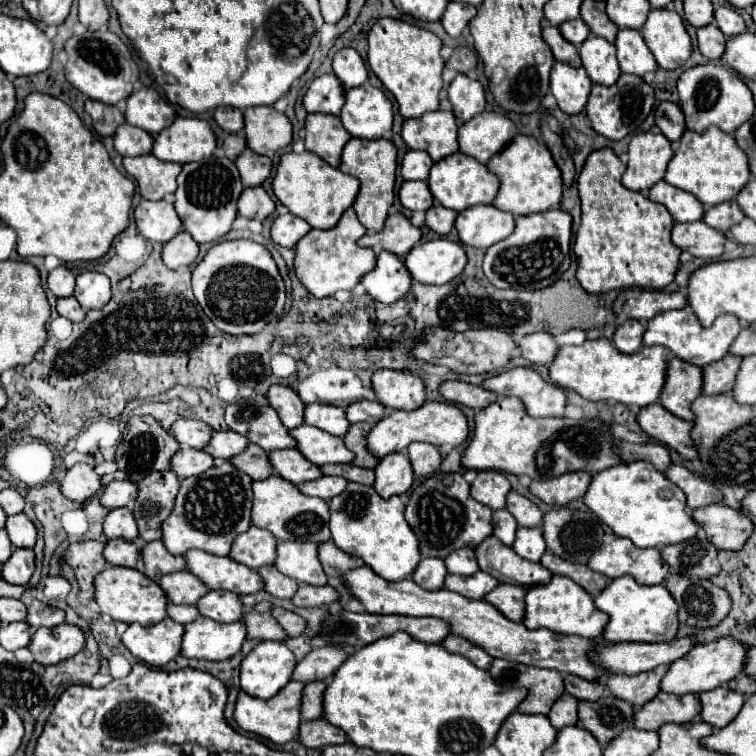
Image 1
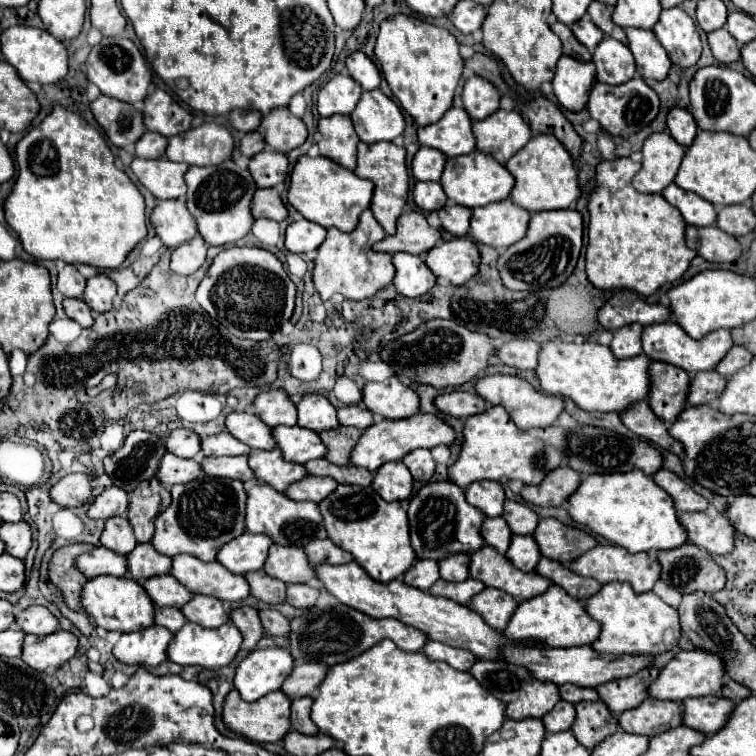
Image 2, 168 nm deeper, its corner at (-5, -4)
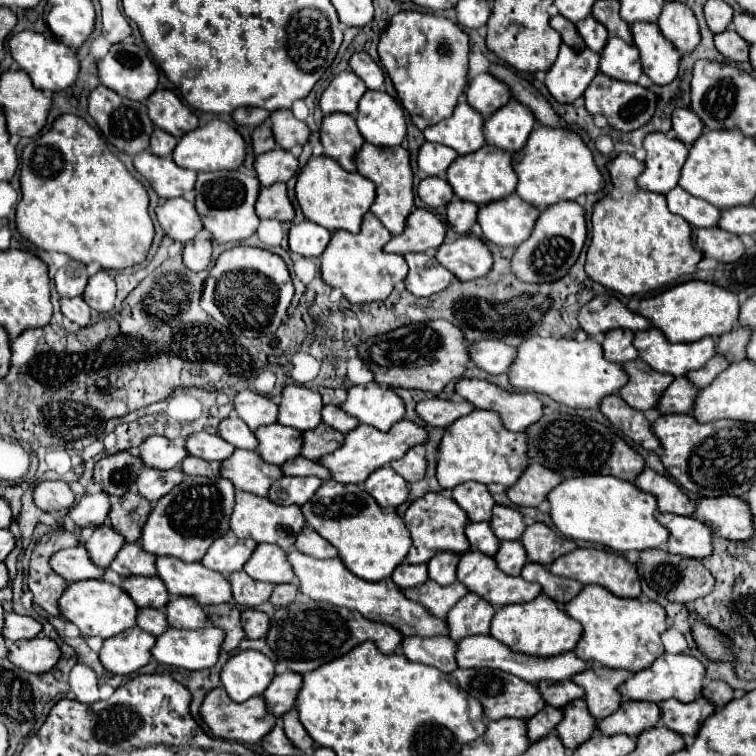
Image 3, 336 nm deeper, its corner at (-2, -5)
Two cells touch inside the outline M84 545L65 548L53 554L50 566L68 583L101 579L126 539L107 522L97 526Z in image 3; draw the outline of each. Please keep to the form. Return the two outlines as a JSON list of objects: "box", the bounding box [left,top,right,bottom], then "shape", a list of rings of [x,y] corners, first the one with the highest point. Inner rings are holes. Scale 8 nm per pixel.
[{"box":[84,522,127,569],"shape":[[[109,522],[97,526],[95,529],[94,534],[86,540],[84,545],[92,562],[107,569],[127,542]]]},{"box":[50,545,106,583],"shape":[[[76,545],[56,552],[50,558],[50,566],[55,574],[60,574],[68,583],[101,579],[106,574],[105,568],[92,562],[85,545]]]}]

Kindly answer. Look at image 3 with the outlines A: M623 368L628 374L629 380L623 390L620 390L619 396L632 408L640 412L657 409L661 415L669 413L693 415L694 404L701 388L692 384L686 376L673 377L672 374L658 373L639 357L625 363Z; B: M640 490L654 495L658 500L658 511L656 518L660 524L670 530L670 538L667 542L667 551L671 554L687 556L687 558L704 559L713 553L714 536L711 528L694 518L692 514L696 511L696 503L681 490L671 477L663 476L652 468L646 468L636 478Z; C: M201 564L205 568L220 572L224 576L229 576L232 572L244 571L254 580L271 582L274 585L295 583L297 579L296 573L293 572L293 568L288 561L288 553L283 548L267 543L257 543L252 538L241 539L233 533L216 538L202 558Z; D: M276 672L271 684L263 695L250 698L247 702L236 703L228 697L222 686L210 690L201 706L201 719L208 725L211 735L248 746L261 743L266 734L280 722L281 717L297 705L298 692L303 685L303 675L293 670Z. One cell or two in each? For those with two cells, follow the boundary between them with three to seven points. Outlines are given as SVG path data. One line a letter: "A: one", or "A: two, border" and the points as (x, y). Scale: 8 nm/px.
A: two, border (675, 377), (659, 397), (657, 408)
B: two, border (658, 511), (675, 513), (691, 516)
C: two, border (258, 543), (254, 552), (243, 566), (243, 570)
D: two, border (263, 695), (267, 709), (279, 719)

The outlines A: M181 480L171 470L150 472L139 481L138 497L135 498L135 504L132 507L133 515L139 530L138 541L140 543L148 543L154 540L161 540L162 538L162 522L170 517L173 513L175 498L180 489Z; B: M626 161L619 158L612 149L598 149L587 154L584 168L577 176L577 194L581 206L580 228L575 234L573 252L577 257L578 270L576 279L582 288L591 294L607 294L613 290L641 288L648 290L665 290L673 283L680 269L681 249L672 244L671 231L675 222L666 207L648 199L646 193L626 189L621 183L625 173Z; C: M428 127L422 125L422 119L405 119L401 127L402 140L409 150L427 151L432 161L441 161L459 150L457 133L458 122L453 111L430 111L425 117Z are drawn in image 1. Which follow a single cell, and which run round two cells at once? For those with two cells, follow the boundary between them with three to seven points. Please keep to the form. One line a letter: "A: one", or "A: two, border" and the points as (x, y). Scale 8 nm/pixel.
A: one
B: one
C: one

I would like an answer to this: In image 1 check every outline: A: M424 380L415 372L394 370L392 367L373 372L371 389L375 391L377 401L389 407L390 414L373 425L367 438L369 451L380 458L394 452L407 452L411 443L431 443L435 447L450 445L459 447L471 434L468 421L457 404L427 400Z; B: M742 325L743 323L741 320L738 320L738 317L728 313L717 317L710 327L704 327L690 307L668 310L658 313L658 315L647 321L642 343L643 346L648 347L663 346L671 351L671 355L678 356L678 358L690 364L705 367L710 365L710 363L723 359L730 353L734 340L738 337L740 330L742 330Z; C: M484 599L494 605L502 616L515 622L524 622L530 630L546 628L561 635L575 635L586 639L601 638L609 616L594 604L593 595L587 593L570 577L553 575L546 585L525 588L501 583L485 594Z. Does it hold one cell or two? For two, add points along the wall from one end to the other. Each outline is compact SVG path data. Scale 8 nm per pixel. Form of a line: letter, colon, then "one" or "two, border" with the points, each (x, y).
A: two, border (426, 399), (420, 406), (411, 410), (392, 410)
B: one
C: two, border (526, 589), (525, 605), (523, 621)

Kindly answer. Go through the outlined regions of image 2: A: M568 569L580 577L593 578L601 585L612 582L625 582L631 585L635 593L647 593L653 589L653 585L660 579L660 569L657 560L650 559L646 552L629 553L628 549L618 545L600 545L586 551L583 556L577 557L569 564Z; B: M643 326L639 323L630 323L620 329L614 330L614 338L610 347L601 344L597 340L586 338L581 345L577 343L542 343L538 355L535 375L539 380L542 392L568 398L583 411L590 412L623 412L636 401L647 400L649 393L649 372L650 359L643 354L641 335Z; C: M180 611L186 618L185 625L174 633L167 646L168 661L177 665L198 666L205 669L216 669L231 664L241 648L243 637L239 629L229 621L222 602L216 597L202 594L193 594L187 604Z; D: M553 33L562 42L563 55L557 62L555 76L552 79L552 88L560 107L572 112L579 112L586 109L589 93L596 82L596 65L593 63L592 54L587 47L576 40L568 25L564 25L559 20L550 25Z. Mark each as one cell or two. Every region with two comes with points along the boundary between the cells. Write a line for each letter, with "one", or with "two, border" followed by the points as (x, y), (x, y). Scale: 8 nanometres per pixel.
A: one
B: two, border (610, 347), (612, 354), (617, 358), (628, 358), (636, 354), (642, 354)
C: two, border (186, 622), (195, 622), (206, 627), (215, 627), (229, 622)
D: two, border (563, 54), (585, 61), (591, 60)

